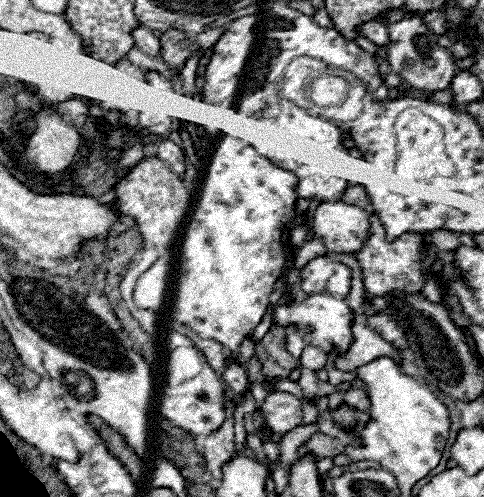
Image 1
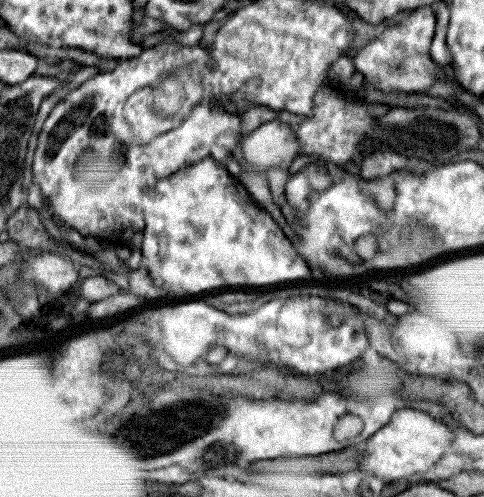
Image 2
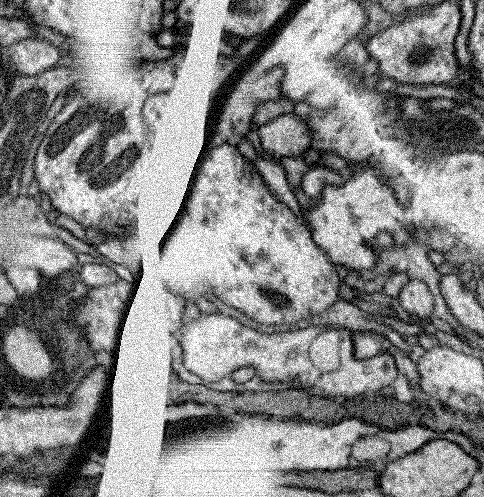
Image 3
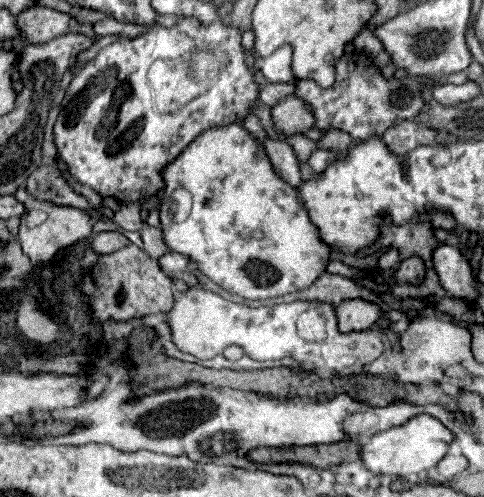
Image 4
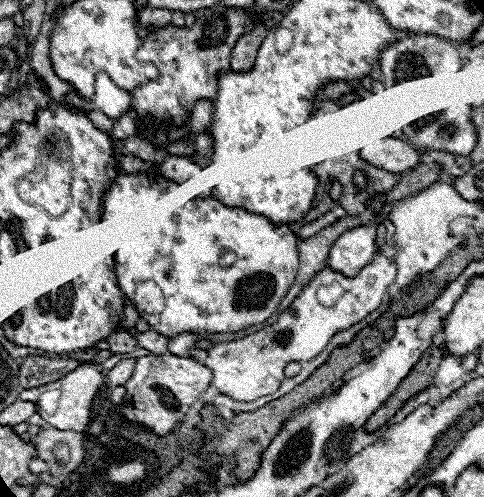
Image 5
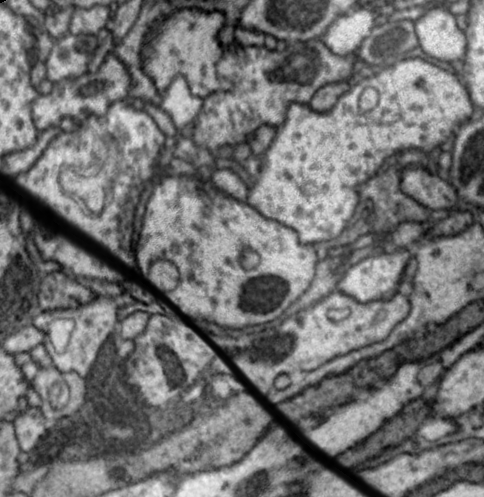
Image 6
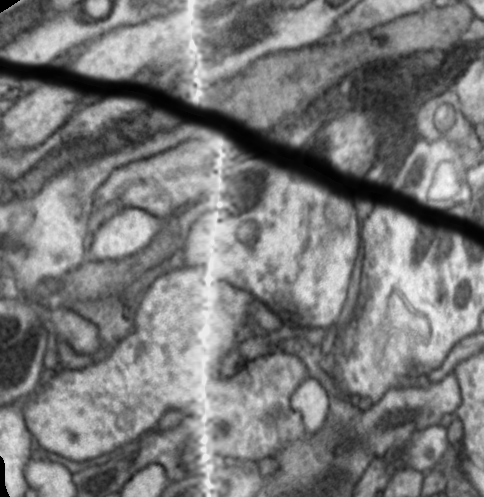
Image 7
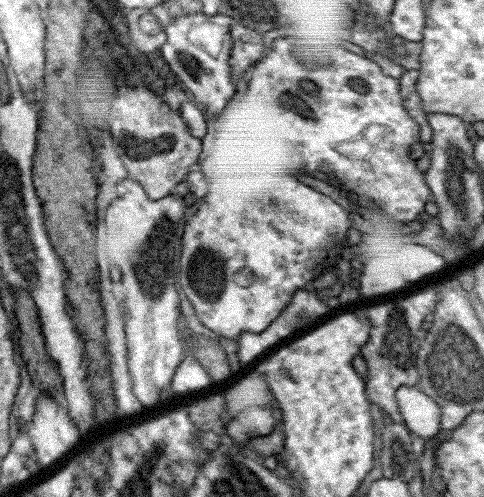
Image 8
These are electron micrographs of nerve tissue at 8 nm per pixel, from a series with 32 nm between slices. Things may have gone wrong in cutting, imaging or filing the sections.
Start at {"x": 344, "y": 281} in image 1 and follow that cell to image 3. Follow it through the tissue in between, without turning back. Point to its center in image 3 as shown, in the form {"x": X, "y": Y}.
{"x": 312, "y": 183}

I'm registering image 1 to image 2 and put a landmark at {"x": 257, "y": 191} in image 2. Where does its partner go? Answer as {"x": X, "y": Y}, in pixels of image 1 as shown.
{"x": 297, "y": 237}

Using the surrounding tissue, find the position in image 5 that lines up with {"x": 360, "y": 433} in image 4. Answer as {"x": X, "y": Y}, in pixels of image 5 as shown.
{"x": 436, "y": 331}

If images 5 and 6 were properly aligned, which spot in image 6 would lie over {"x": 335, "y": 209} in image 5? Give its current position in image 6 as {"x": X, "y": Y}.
{"x": 366, "y": 235}

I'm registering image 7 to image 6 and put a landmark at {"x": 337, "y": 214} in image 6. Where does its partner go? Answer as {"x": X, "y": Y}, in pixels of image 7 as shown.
{"x": 158, "y": 300}

